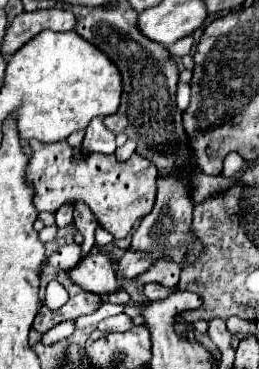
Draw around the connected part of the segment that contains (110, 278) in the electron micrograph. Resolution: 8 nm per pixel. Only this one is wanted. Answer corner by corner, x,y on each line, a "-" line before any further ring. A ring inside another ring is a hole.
88,254
88,258
82,260
82,264
68,270
70,278
84,290
94,294
112,294
120,290
116,278
114,262
106,254

